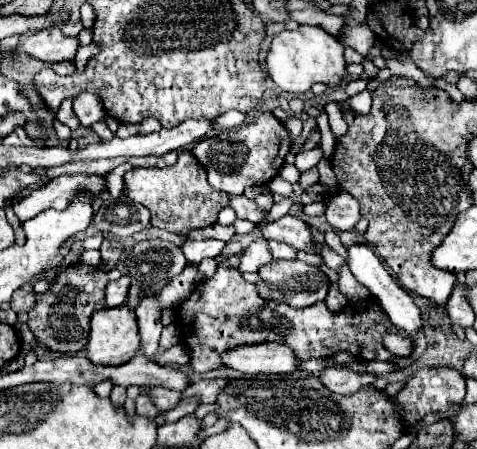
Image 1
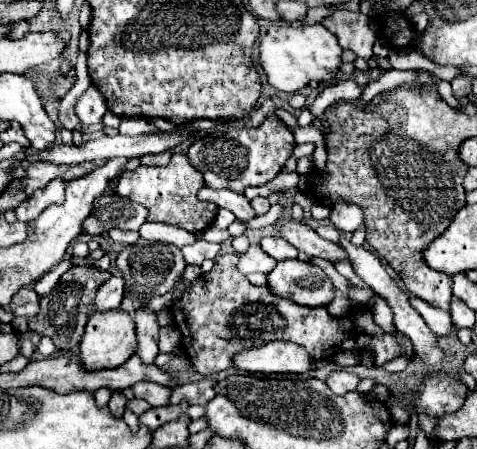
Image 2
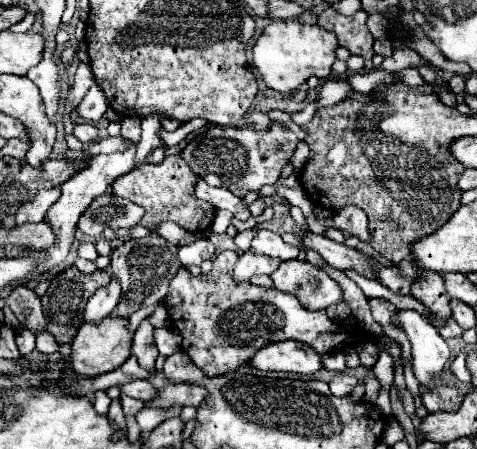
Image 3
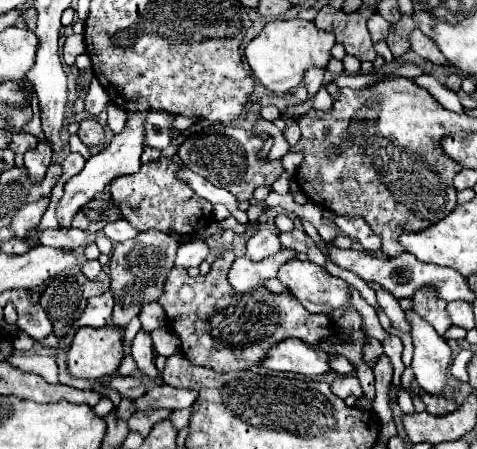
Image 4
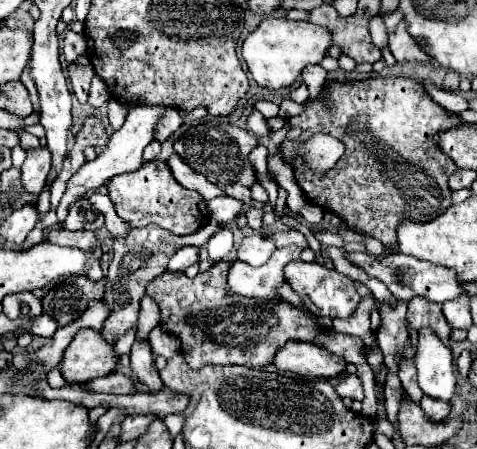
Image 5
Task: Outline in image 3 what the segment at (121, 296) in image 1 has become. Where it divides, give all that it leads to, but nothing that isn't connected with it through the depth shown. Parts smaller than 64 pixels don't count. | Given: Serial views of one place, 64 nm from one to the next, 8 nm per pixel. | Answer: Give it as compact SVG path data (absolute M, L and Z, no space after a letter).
M116 278L110 280L108 286L100 288L86 304L84 310L84 320L92 320L92 322L100 322L102 318L106 318L108 314L112 314L112 310L116 308L120 300L120 282Z

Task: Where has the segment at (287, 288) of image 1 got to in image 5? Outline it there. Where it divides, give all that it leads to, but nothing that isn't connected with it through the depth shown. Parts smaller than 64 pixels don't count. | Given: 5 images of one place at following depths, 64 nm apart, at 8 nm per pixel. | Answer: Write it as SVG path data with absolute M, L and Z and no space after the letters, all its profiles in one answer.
M294 260L284 268L284 276L286 282L292 286L292 290L296 294L300 294L304 306L314 314L314 316L330 316L330 318L348 318L354 308L360 302L360 296L354 288L354 282L336 272L336 270L328 270L326 266L318 264L318 262L302 262L302 260Z

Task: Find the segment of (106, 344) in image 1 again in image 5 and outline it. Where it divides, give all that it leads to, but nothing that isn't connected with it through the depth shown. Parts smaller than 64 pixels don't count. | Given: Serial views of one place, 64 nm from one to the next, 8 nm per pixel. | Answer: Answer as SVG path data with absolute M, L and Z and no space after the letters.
M80 330L74 340L70 342L70 346L66 348L64 352L64 360L62 360L62 376L68 384L78 384L78 382L90 382L94 378L100 378L100 376L108 376L116 370L116 364L118 364L118 354L114 352L114 344L108 344L104 340L104 336L100 336L100 332L96 330Z

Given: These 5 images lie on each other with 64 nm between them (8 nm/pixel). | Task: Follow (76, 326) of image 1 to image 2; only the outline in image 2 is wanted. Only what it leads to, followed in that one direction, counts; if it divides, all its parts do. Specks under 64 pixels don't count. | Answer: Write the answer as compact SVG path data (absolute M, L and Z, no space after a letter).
M70 266L70 270L60 276L54 290L48 296L40 298L40 312L28 320L30 330L34 330L40 336L52 338L52 342L58 350L76 350L80 344L80 336L84 334L88 316L92 312L94 296L98 292L98 288L110 276L112 276L110 272L98 270L94 266Z

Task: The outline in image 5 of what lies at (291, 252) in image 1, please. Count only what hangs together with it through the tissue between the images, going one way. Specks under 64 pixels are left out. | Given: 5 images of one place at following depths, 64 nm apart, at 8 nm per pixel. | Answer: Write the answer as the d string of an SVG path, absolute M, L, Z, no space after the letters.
M250 234L244 238L244 242L240 244L238 248L238 260L244 260L248 262L250 266L258 266L258 264L264 264L272 252L276 250L276 244L270 236L264 236L264 234Z

